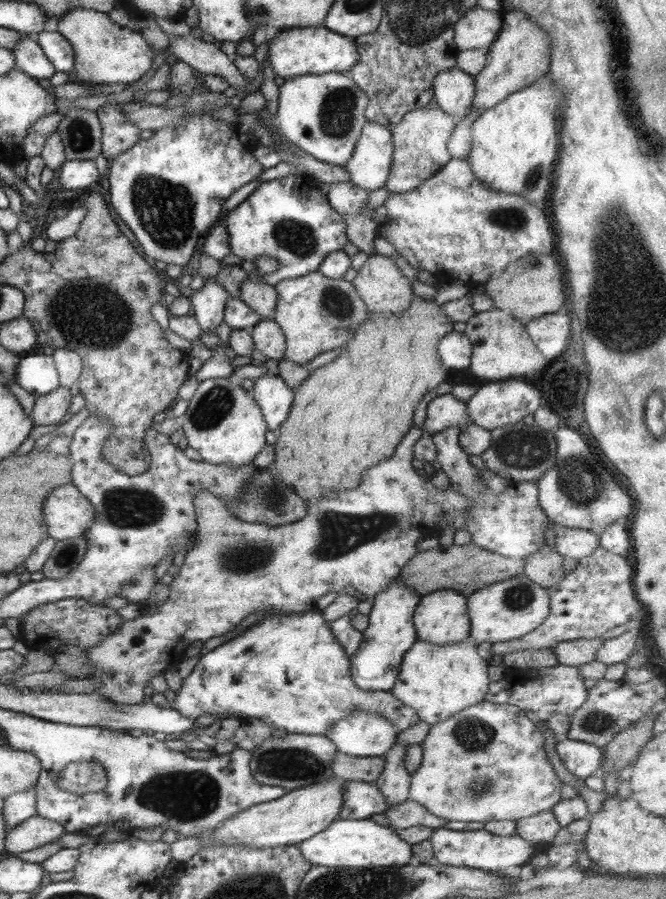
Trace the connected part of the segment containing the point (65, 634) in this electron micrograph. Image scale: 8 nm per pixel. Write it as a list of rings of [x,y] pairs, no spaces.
[[[68,598],[35,607],[30,613],[23,615],[20,621],[20,641],[30,646],[30,649],[44,650],[52,653],[62,651],[68,645],[79,646],[82,650],[91,650],[99,646],[111,636],[124,620],[117,610],[107,608],[102,604],[88,602],[83,599]]]

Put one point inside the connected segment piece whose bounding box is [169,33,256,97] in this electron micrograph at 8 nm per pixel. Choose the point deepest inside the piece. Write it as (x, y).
(206, 58)

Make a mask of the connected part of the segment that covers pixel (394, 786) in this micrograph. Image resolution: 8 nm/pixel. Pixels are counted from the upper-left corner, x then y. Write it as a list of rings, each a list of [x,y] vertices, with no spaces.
[[[395,744],[384,756],[386,766],[375,785],[386,797],[388,808],[409,798],[411,774],[404,766],[404,756],[410,744]]]

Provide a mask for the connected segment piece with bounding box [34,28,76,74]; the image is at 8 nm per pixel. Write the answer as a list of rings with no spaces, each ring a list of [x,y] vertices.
[[[53,28],[44,30],[34,37],[48,60],[52,62],[54,69],[69,74],[74,72],[74,55],[76,54],[67,38]]]

